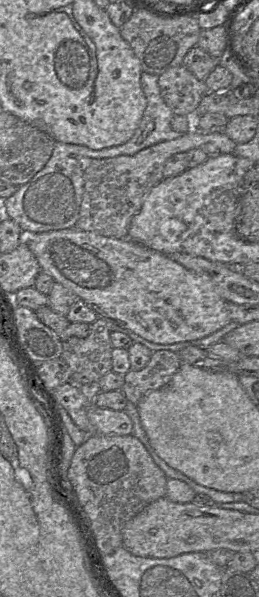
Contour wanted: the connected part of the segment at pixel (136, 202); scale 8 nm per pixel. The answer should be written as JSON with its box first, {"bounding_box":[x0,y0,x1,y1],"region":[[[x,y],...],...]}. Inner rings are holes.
{"bounding_box":[75,129,236,239],"region":[[[191,129],[176,139],[160,142],[132,156],[121,155],[106,159],[79,158],[84,173],[84,193],[75,228],[115,239],[127,238],[132,217],[140,210],[150,190],[164,179],[163,169],[170,157],[191,149],[201,149],[209,157],[231,154],[236,145],[225,133],[203,134]]]}

